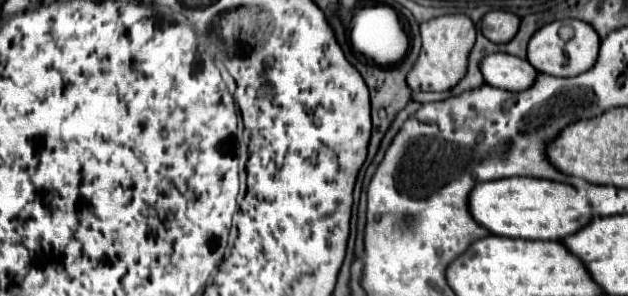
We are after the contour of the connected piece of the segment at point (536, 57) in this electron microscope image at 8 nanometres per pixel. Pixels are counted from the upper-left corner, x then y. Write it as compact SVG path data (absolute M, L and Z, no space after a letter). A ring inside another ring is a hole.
M554 20L554 22L542 26L540 30L536 30L534 36L530 38L528 62L538 72L550 72L554 76L574 76L574 74L586 72L588 68L594 66L594 60L598 58L598 44L600 44L600 38L590 24L586 24L582 20ZM564 24L570 24L574 28L574 36L566 42L558 36L560 26L564 26Z

